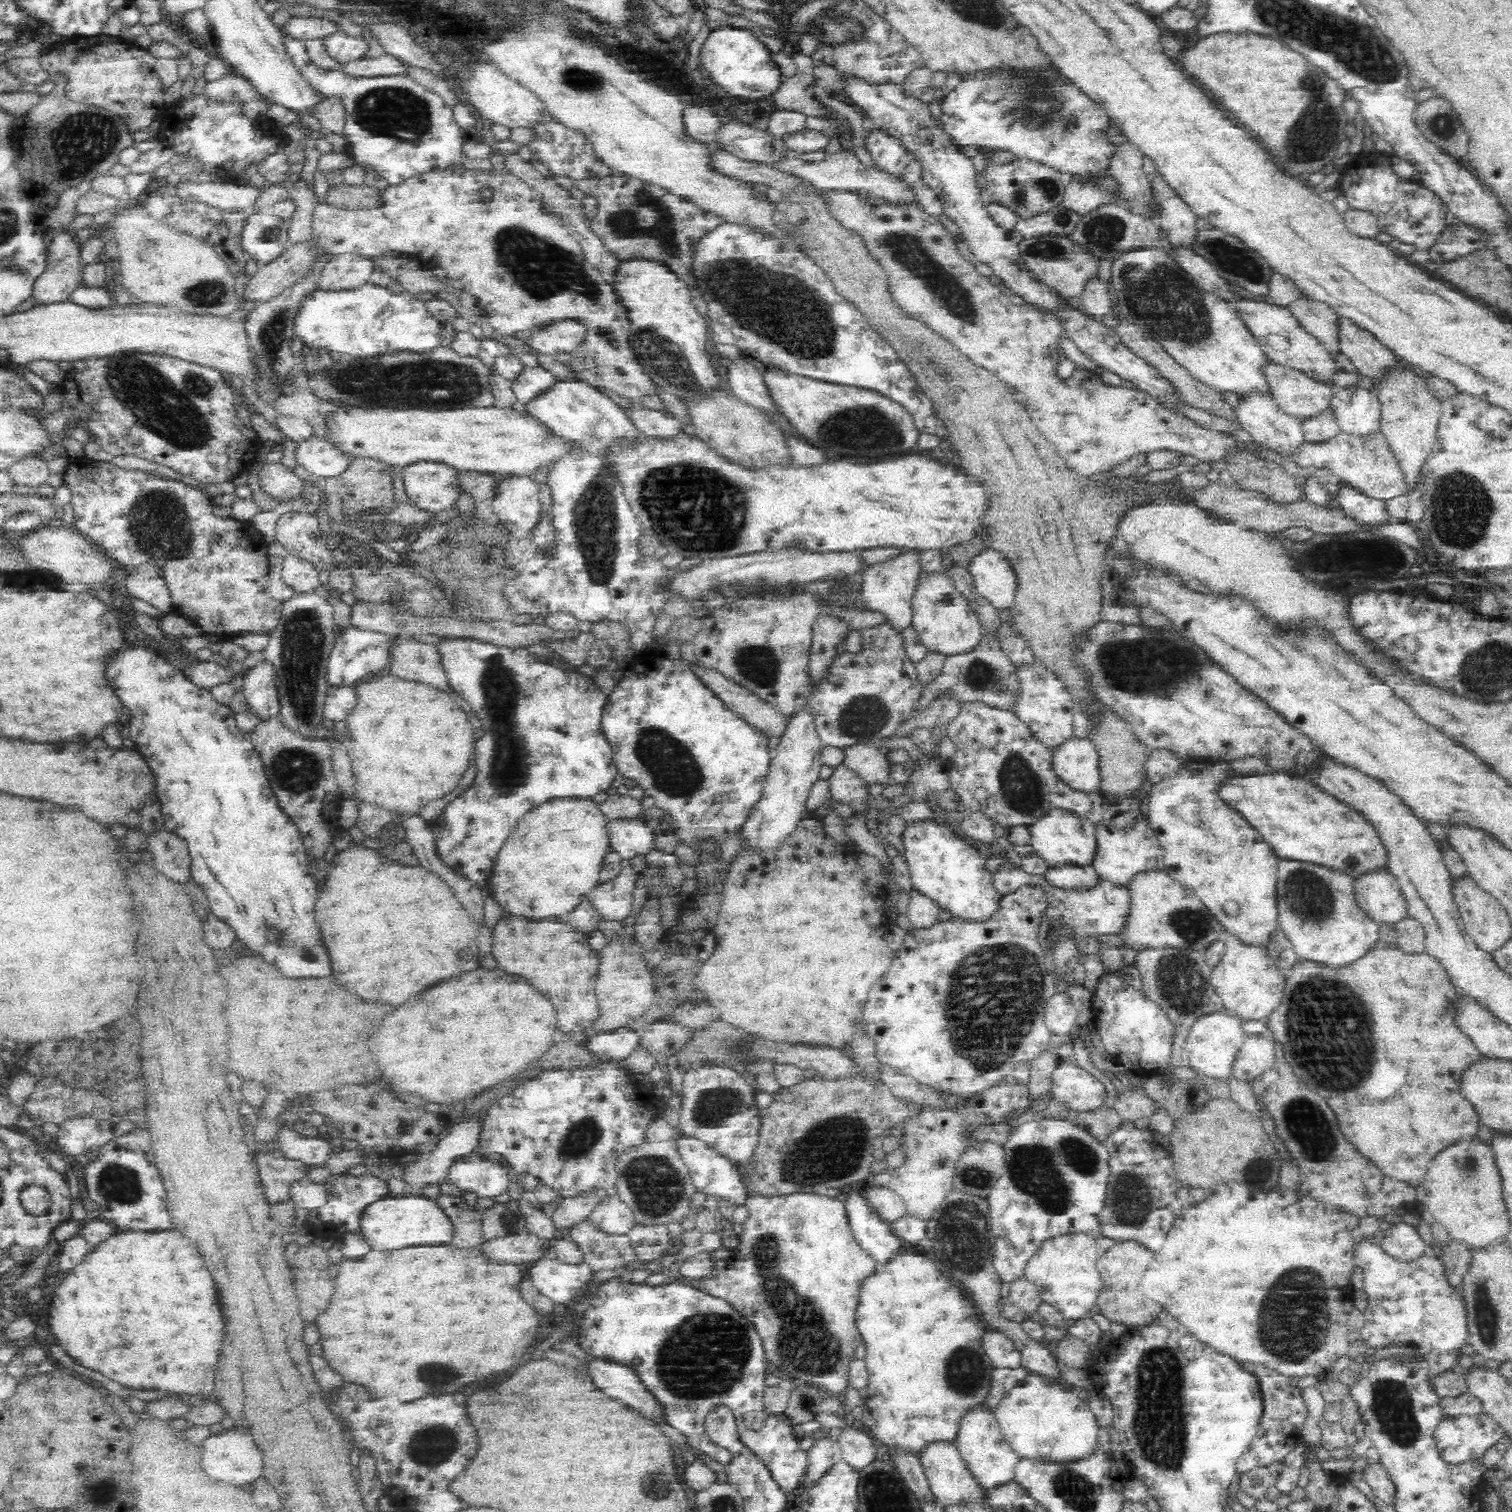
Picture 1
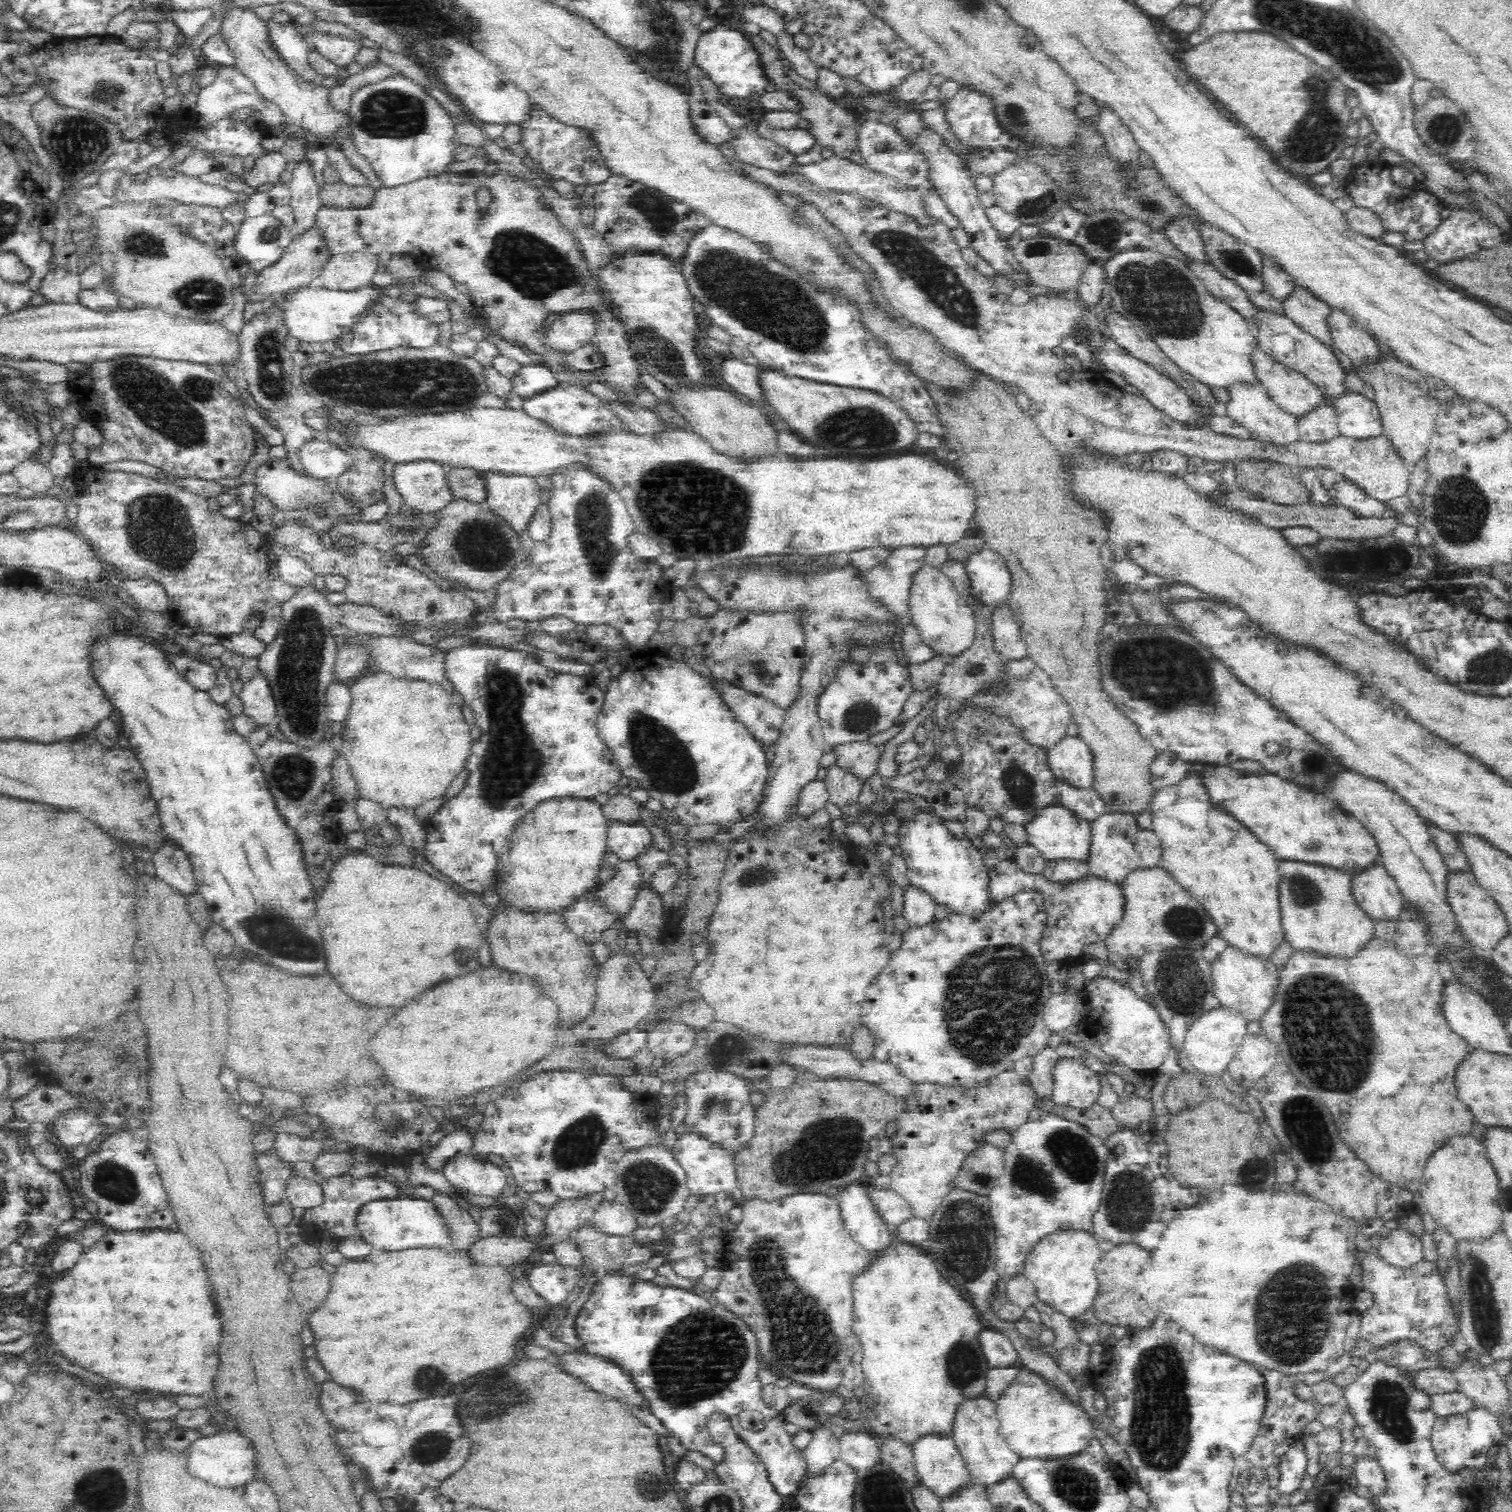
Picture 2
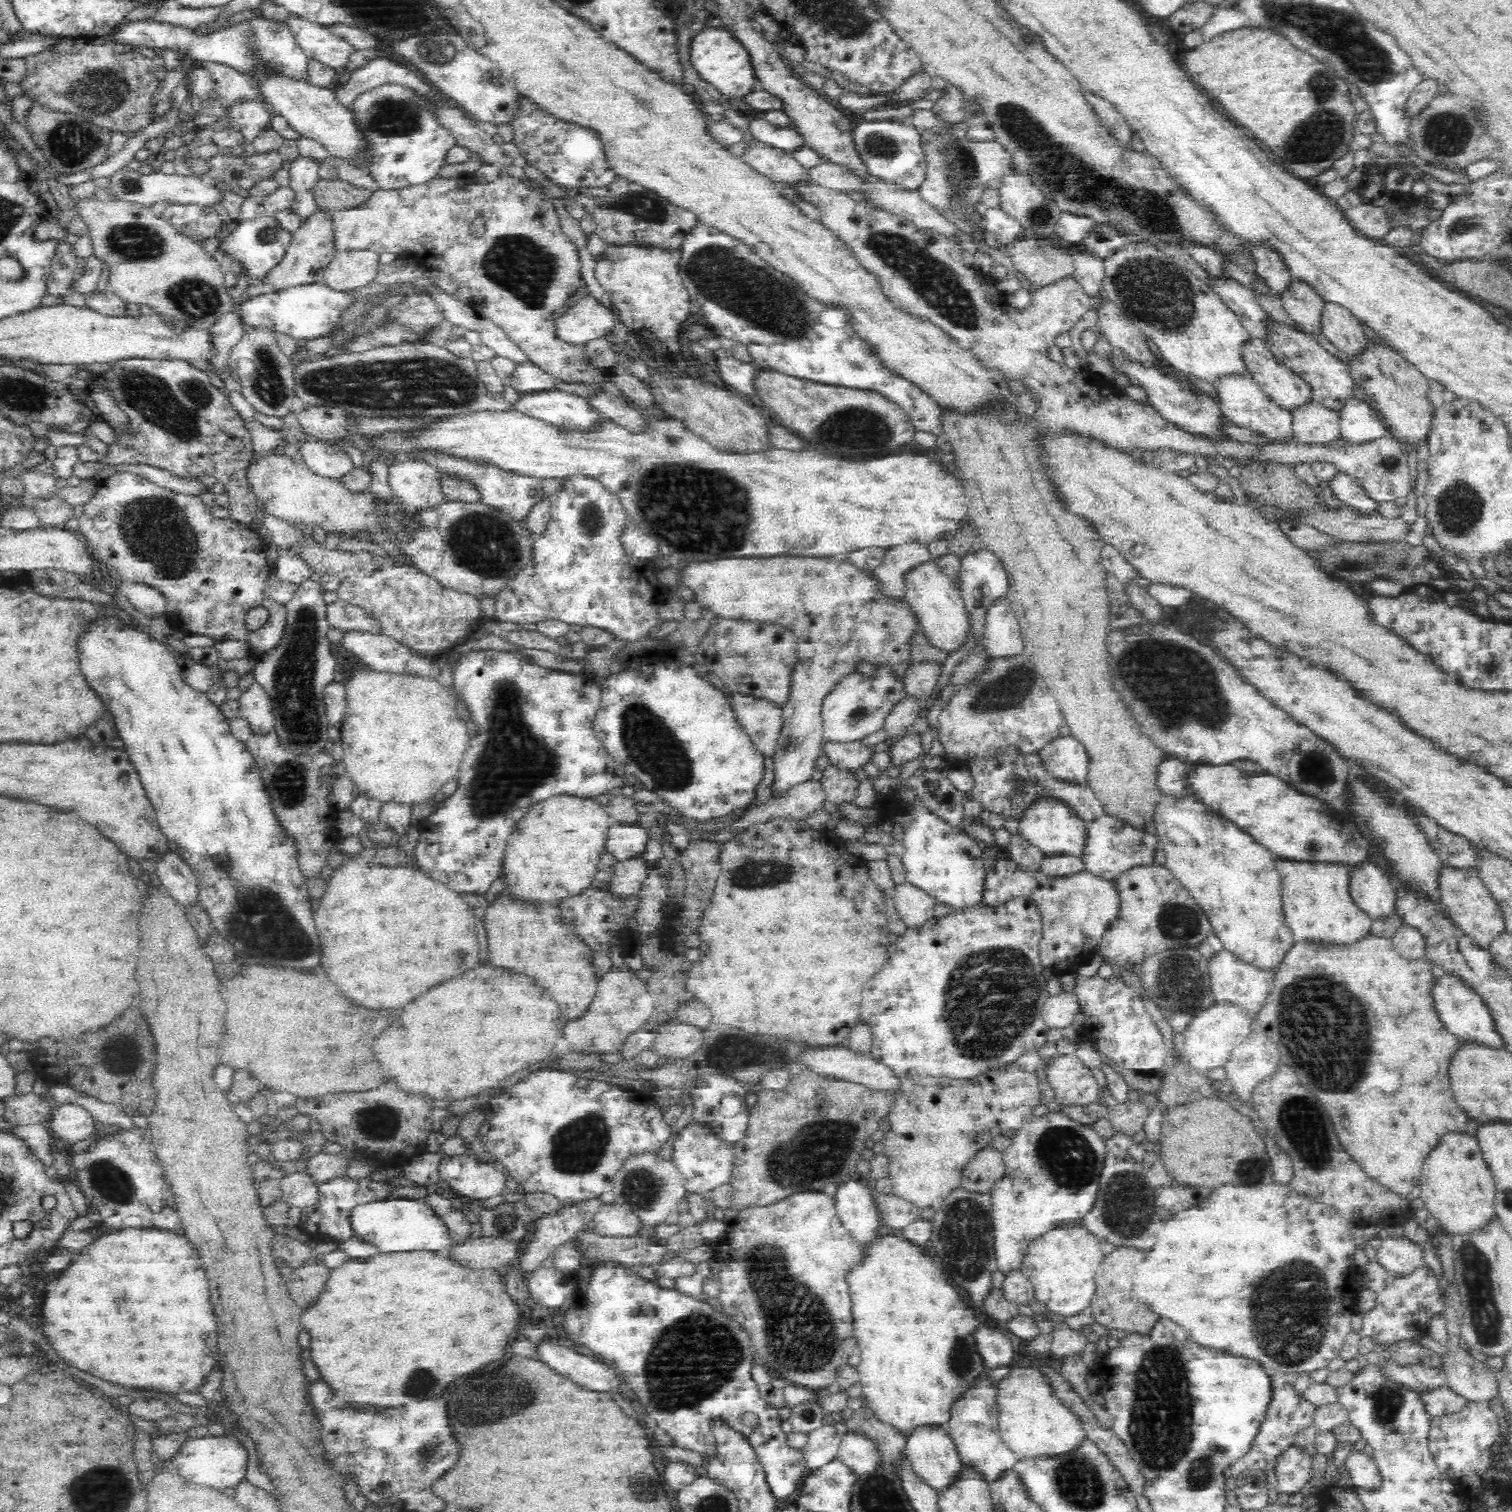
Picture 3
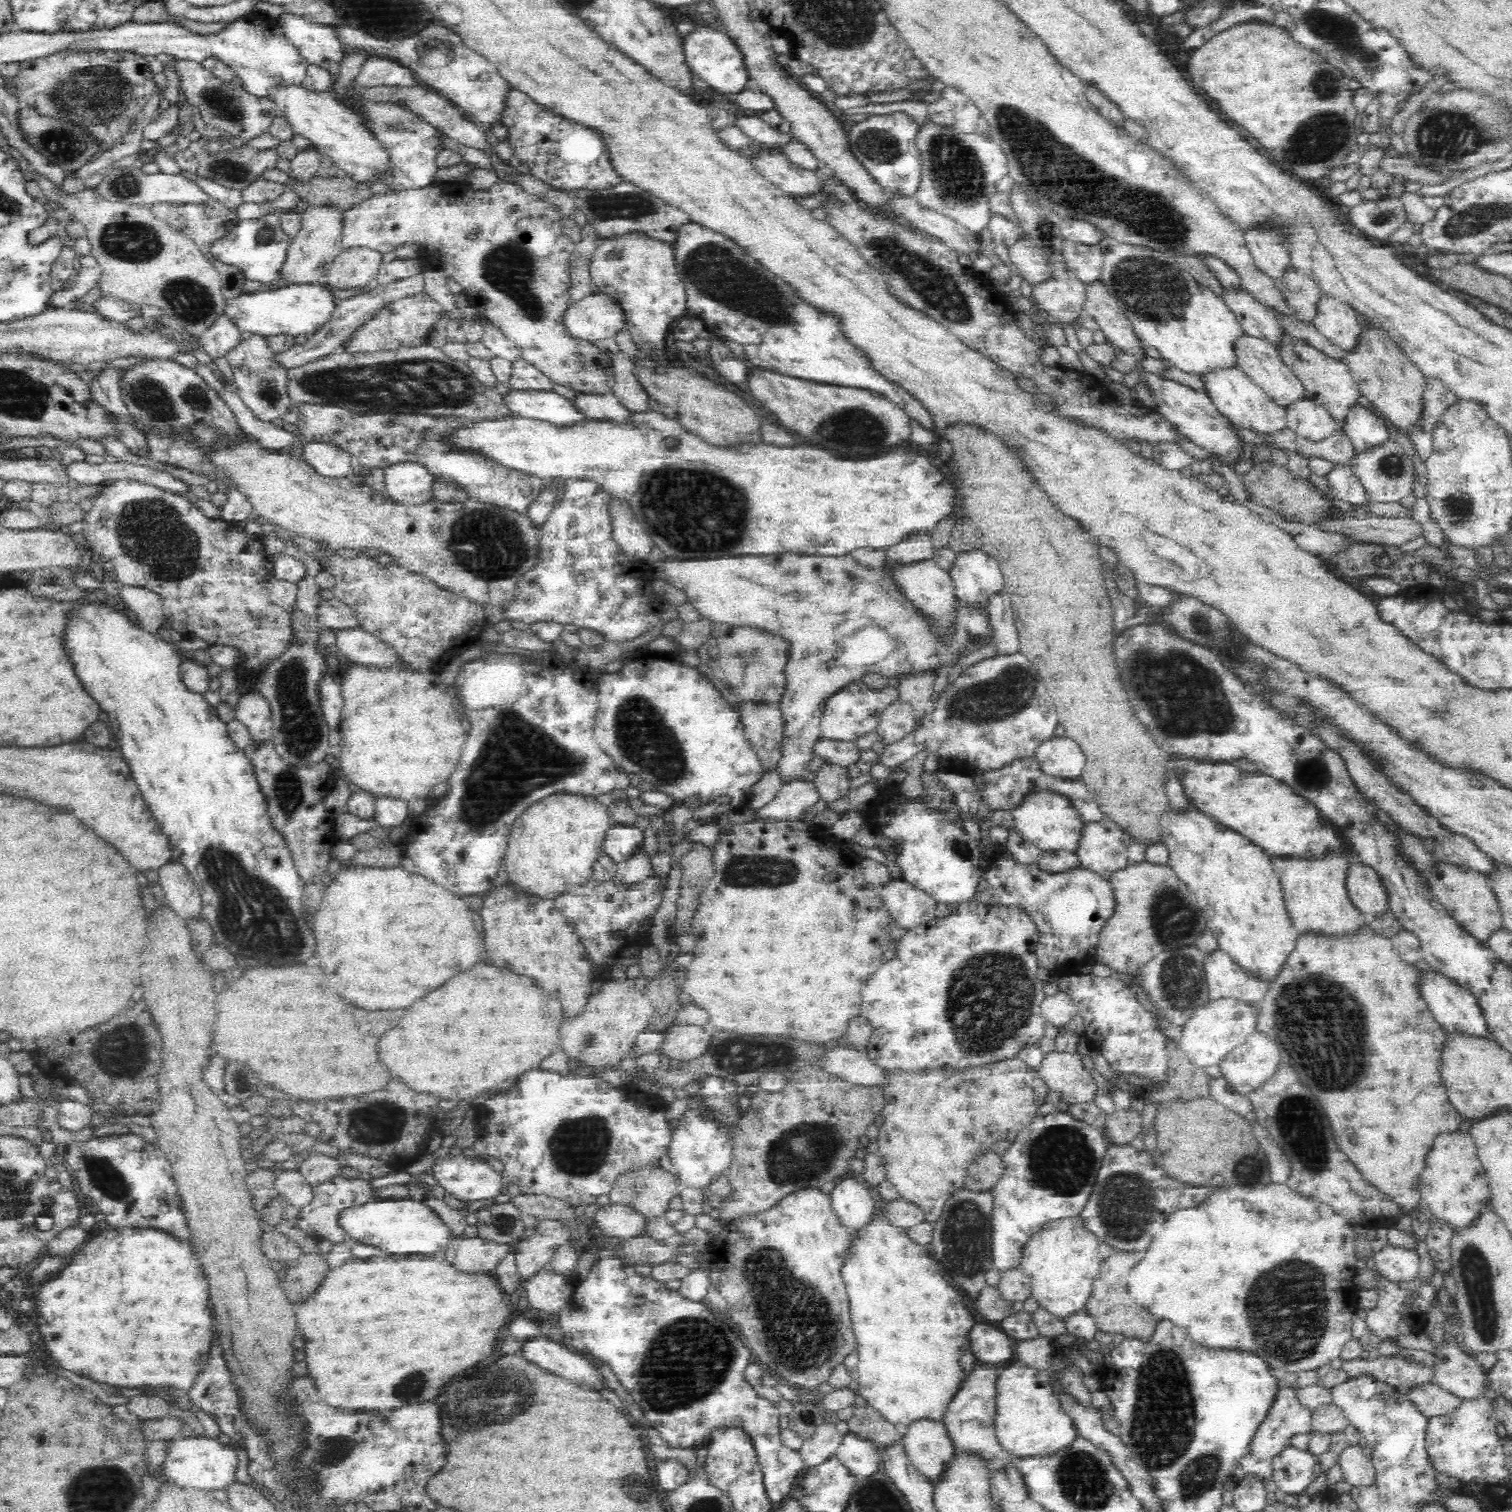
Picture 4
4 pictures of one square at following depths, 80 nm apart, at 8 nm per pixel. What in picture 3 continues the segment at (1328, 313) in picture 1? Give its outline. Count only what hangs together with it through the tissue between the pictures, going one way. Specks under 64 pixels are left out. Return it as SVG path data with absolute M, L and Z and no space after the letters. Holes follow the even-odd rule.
M1290 280L1290 286L1280 296L1290 320L1310 336L1322 334L1322 314L1325 302L1305 282Z

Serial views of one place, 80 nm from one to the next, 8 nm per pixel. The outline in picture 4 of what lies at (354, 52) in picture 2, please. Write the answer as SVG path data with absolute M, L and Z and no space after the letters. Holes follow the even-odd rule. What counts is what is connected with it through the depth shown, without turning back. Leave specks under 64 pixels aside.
M283 12L278 22L288 41L298 48L309 64L322 66L332 74L332 84L327 92L334 94L335 81L339 78L339 69L347 54L347 47L340 42L335 26L323 26L308 22L301 16Z

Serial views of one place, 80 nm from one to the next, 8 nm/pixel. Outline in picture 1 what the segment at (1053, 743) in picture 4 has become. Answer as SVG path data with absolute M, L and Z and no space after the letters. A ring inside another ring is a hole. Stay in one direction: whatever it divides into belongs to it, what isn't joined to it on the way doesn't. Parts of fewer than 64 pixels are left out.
M1074 737L1057 746L1054 772L1072 790L1086 795L1100 793L1100 753L1090 739Z

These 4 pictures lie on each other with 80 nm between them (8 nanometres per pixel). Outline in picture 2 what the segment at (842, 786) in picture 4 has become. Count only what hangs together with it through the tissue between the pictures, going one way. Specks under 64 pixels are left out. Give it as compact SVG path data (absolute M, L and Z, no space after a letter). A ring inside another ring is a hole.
M834 765L827 769L823 780L826 783L826 787L828 787L829 800L831 802L840 808L858 804L863 781L854 773Z

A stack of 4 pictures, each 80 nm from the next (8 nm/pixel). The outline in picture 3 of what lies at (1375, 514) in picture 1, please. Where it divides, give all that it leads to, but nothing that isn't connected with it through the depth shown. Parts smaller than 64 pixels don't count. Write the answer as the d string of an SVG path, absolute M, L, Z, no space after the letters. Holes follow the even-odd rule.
M1337 473L1329 486L1337 500L1360 516L1377 514L1379 502L1370 498L1360 484L1347 474Z

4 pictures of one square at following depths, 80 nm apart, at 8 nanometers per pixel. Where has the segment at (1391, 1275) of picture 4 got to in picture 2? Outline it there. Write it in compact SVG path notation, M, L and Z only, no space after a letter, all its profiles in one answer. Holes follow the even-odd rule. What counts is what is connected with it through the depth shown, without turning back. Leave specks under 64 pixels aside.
M1398 1227L1391 1230L1378 1247L1378 1253L1390 1264L1399 1268L1410 1268L1423 1259L1422 1241L1408 1229Z

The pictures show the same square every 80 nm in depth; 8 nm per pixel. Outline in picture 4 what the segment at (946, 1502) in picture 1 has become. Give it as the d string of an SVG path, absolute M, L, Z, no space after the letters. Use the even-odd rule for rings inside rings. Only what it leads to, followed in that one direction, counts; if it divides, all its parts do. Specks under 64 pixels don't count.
M932 1420L912 1422L903 1432L901 1443L916 1471L938 1487L945 1480L955 1454L945 1424Z

